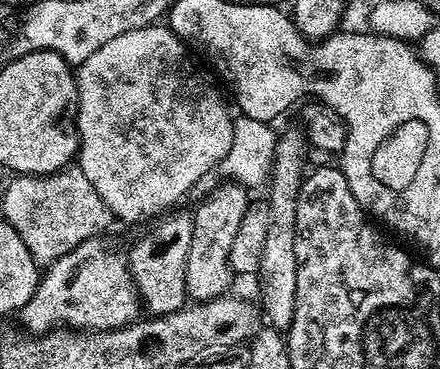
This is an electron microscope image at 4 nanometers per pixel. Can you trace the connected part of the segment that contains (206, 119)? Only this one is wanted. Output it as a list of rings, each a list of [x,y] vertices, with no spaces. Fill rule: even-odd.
[[[154,23],[151,25],[147,25],[143,28],[133,29],[131,31],[125,31],[125,33],[121,33],[110,41],[106,41],[89,57],[89,59],[85,60],[85,62],[81,63],[76,70],[76,87],[78,89],[78,109],[76,111],[76,127],[78,129],[79,135],[79,149],[77,152],[77,166],[82,169],[85,177],[89,178],[90,184],[93,185],[95,189],[97,189],[98,195],[105,201],[107,208],[110,209],[112,216],[114,218],[119,218],[123,221],[139,221],[141,219],[145,219],[147,217],[152,218],[153,216],[162,214],[166,209],[171,209],[176,206],[175,203],[178,199],[183,199],[186,197],[187,194],[190,193],[191,190],[194,189],[195,186],[198,185],[199,182],[202,181],[203,175],[207,175],[210,173],[211,170],[218,168],[222,160],[226,157],[226,154],[229,153],[230,146],[233,142],[233,127],[234,127],[234,118],[233,118],[233,111],[232,108],[229,106],[227,108],[227,103],[223,100],[223,95],[219,92],[219,87],[217,84],[214,83],[213,80],[210,79],[209,76],[206,75],[205,72],[202,71],[201,68],[195,64],[195,59],[193,56],[190,55],[188,44],[184,43],[182,39],[179,39],[174,33],[172,33],[171,28],[162,25],[159,23]]]

